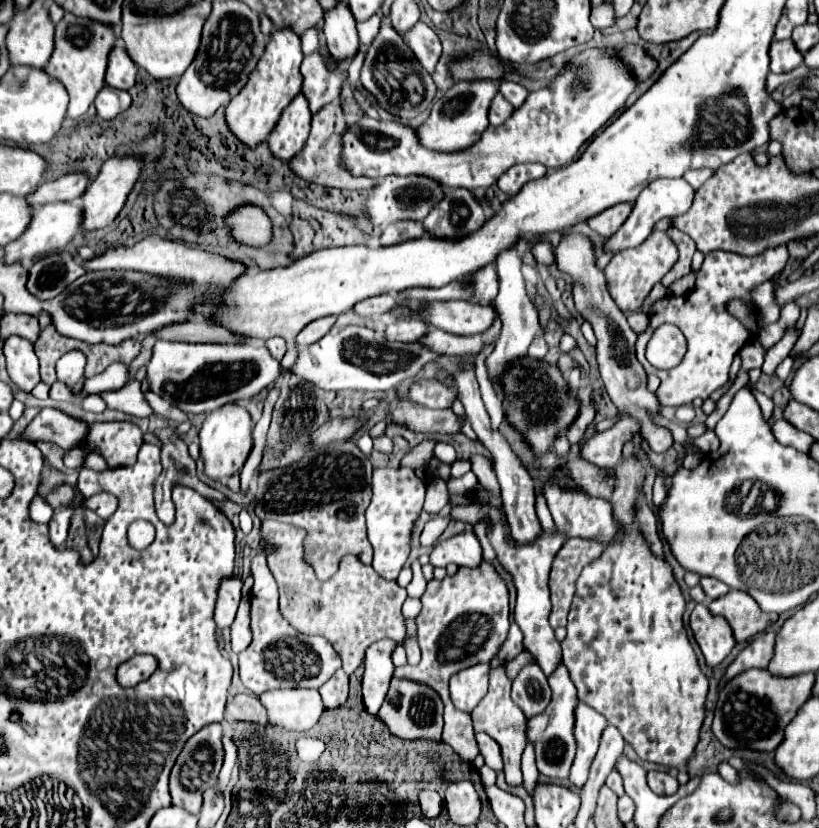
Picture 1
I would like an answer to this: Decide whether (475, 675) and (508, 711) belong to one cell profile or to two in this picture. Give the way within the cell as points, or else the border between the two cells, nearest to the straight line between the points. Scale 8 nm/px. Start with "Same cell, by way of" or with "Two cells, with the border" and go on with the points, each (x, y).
Two cells, with the border (471, 713), (472, 710), (474, 710), (474, 708), (484, 699), (484, 696), (488, 693), (489, 669)

